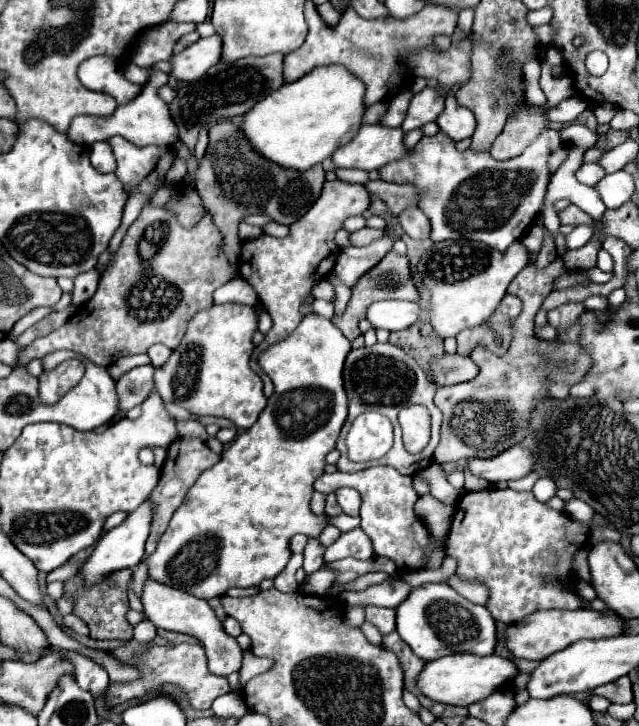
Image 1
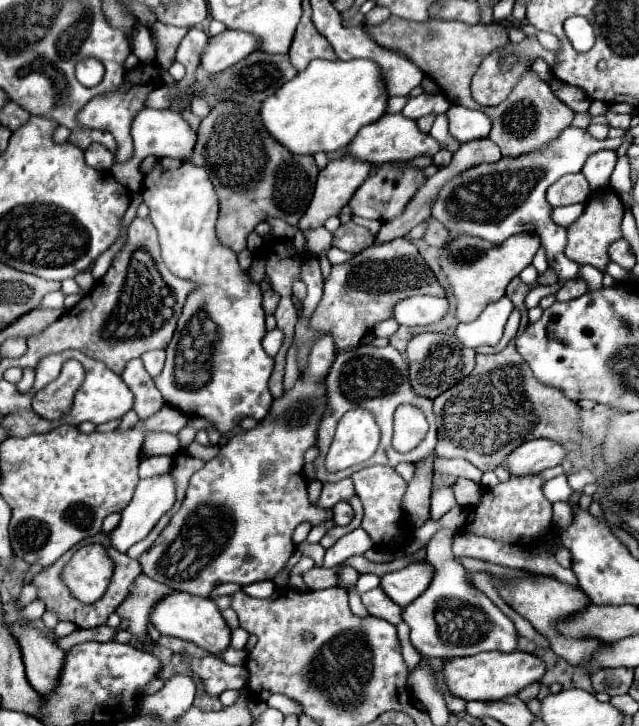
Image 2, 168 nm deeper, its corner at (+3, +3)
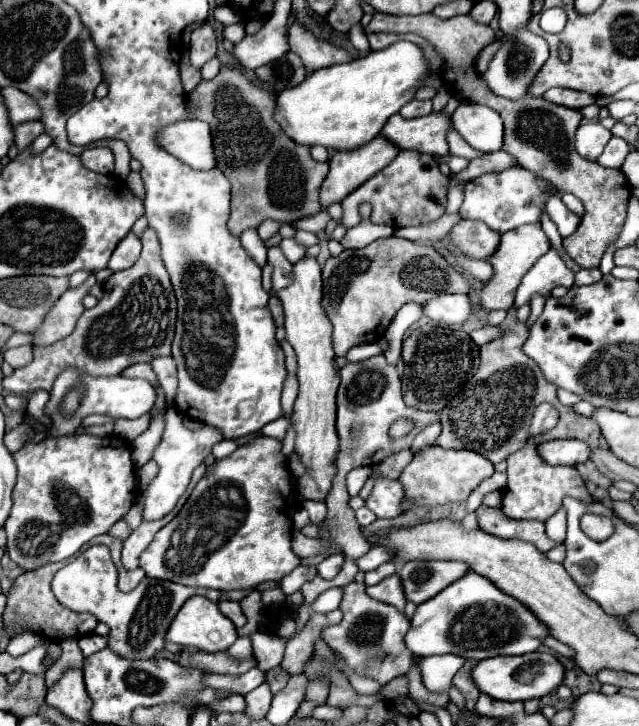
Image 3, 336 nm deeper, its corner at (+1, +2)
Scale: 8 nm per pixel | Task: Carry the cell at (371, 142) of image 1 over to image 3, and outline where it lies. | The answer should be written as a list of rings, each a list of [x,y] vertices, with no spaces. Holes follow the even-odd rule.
[[[446,111],[430,113],[416,119],[404,119],[398,113],[388,119],[382,135],[400,149],[416,149],[428,155],[446,155],[446,135],[452,129],[452,117]]]

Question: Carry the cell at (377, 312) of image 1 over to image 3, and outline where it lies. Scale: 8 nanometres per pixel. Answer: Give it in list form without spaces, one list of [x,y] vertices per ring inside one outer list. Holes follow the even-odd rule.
[[[444,295],[424,303],[424,315],[436,323],[454,325],[464,323],[472,313],[472,301],[468,295]]]

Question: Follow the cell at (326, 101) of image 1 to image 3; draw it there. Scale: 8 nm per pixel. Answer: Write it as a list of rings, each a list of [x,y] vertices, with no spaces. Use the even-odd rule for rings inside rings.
[[[396,41],[388,49],[370,51],[350,63],[314,71],[298,87],[278,95],[274,117],[296,143],[324,145],[332,151],[356,149],[380,135],[386,121],[414,99],[428,73],[422,49],[410,41]]]

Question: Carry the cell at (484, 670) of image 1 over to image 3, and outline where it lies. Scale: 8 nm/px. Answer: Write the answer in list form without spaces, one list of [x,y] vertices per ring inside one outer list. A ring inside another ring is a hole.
[[[528,653],[518,657],[492,657],[484,659],[472,669],[472,679],[478,683],[480,691],[502,701],[526,701],[526,699],[542,699],[556,691],[564,681],[564,665],[550,653]],[[518,697],[518,699],[506,699]]]

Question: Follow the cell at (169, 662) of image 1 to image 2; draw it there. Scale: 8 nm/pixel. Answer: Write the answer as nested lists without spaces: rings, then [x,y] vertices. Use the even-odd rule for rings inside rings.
[[[182,654],[182,660],[202,680],[208,696],[218,696],[224,690],[240,690],[248,684],[248,670],[244,666],[230,666],[212,654],[202,658]]]

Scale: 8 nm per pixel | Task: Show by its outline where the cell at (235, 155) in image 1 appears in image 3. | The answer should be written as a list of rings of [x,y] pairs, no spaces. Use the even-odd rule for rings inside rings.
[[[222,65],[220,73],[210,81],[200,81],[190,93],[190,103],[194,105],[194,117],[206,121],[212,129],[212,139],[218,157],[218,169],[232,183],[232,215],[228,219],[228,229],[232,235],[240,235],[244,229],[258,227],[266,219],[294,221],[306,215],[322,211],[320,205],[320,185],[328,175],[328,163],[318,163],[310,155],[310,147],[292,141],[276,123],[276,95],[252,85],[238,69]]]

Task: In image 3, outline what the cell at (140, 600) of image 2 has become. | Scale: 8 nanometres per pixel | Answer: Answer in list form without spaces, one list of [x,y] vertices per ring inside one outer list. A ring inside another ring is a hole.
[[[94,545],[54,575],[52,593],[64,607],[76,613],[92,613],[100,623],[106,623],[110,627],[108,649],[124,659],[152,659],[158,651],[162,651],[166,643],[164,635],[172,619],[192,595],[204,595],[210,601],[220,599],[220,591],[216,589],[196,589],[150,577],[140,581],[138,593],[122,593],[116,583],[116,567],[110,559],[110,549]]]

